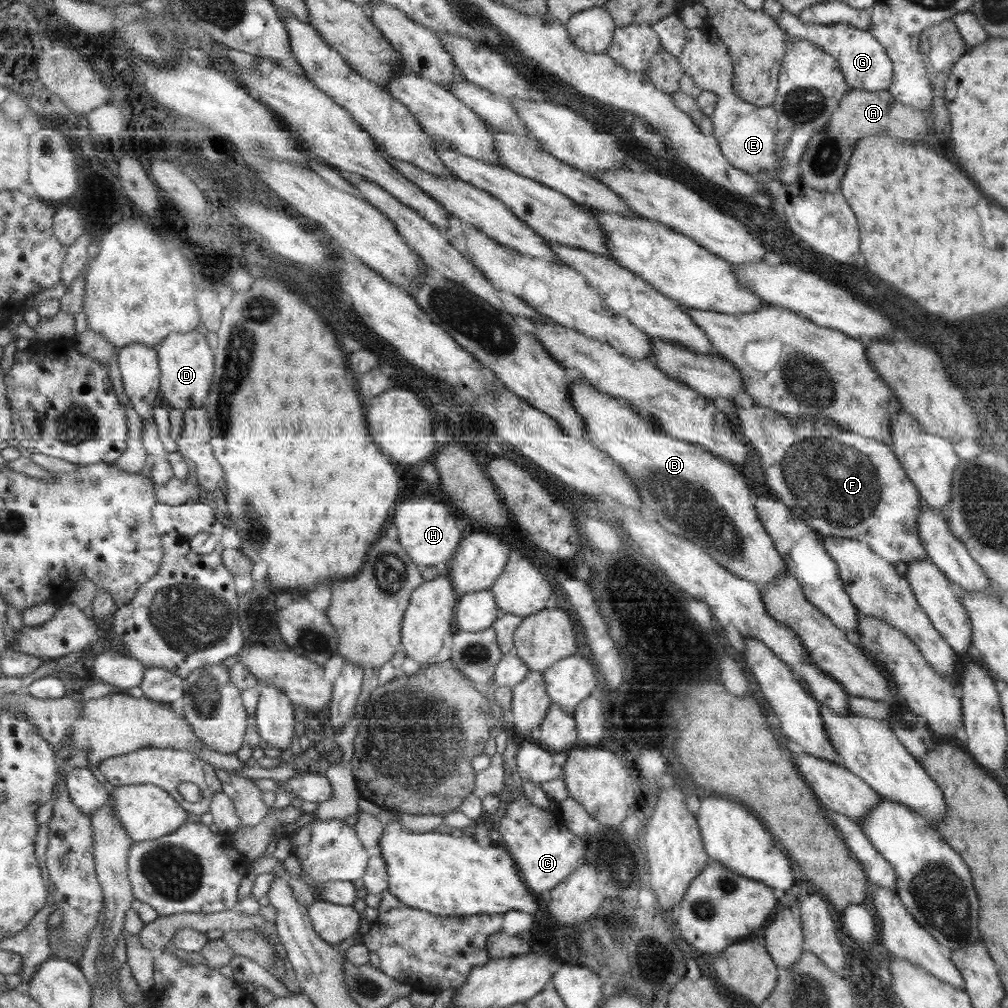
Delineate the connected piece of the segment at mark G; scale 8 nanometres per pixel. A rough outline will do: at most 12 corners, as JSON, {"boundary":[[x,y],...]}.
{"boundary":[[784,11],[786,38],[829,53],[847,86],[887,91],[891,61],[869,30]]}

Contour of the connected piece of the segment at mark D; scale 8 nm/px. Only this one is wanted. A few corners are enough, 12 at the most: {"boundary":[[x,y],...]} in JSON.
{"boundary":[[206,331],[171,333],[157,346],[170,407],[207,406],[215,354]]}

